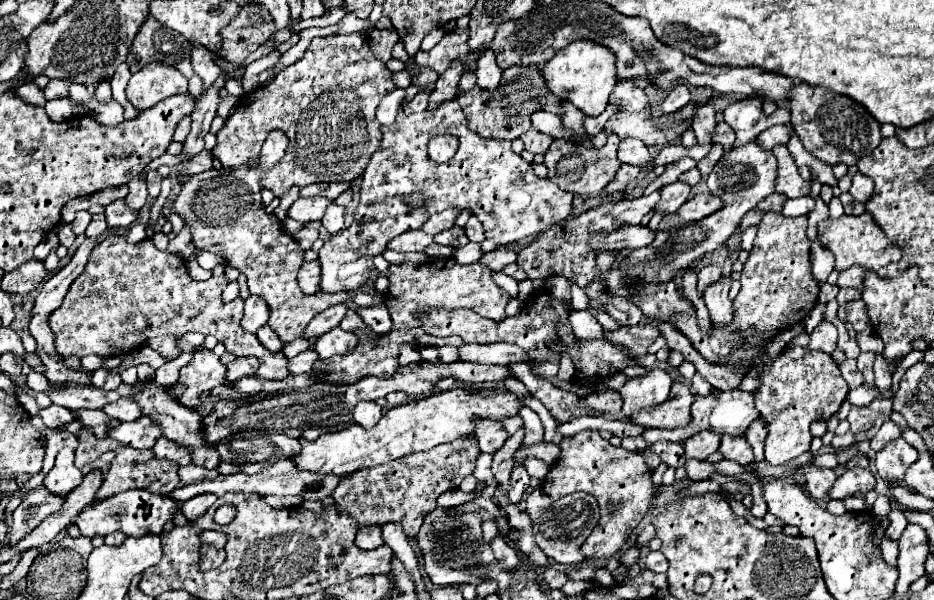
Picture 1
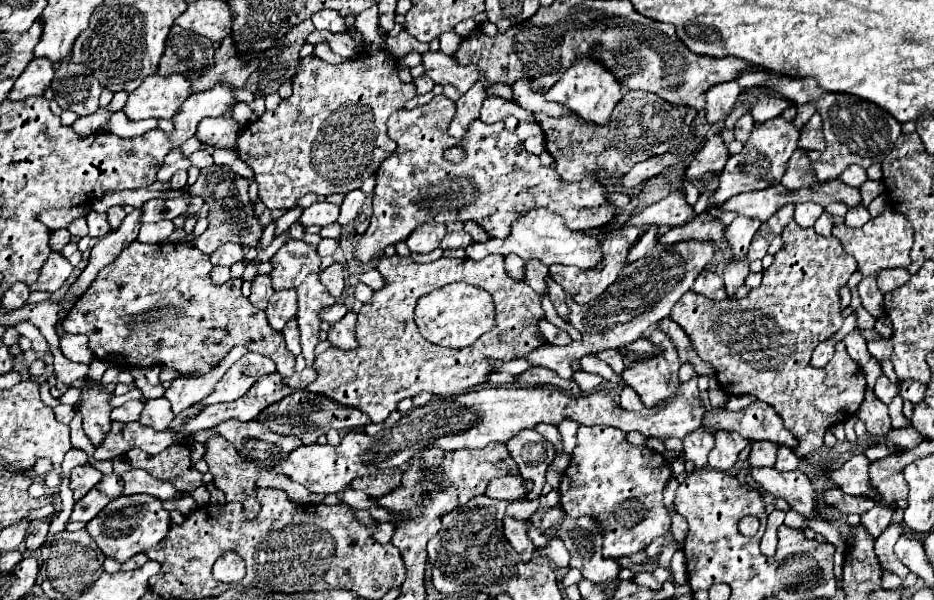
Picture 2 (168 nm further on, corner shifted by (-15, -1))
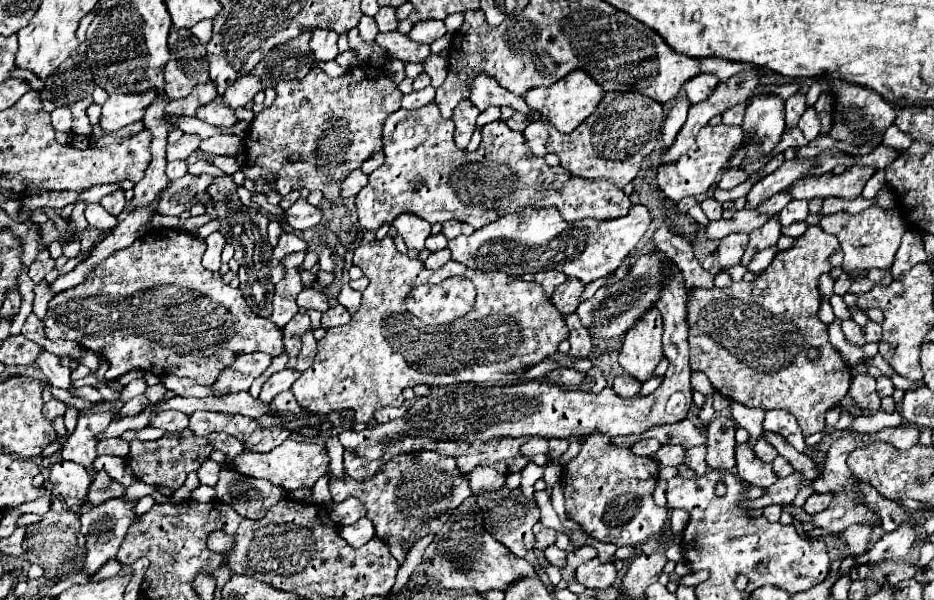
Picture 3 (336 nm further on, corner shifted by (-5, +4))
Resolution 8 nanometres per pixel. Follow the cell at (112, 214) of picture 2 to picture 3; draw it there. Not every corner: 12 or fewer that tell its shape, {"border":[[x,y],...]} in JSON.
{"border":[[123,190],[107,194],[101,200],[103,208],[119,216],[125,208]]}

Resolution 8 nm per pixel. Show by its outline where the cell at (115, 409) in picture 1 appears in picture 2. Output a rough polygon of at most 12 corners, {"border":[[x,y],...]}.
{"border":[[165,397],[147,401],[141,425],[165,431],[173,421]]}

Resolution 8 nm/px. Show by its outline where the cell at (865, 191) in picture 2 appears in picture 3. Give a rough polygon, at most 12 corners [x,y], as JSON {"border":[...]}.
{"border":[[877,170],[867,181],[861,196],[873,199],[885,186],[885,172]]}

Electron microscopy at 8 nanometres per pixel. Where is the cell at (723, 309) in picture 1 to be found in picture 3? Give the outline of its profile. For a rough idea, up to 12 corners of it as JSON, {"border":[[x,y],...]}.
{"border":[[729,234],[715,256],[721,270],[741,262],[747,234]]}

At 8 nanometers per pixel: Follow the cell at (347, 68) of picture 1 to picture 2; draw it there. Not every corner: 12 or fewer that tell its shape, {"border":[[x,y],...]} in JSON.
{"border":[[385,51],[305,57],[237,153],[267,209],[359,189],[413,99]]}

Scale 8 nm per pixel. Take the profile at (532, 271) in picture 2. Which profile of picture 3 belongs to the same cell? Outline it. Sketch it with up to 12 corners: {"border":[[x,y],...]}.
{"border":[[545,270],[535,274],[541,284],[551,298],[553,290],[565,280],[559,270]]}

